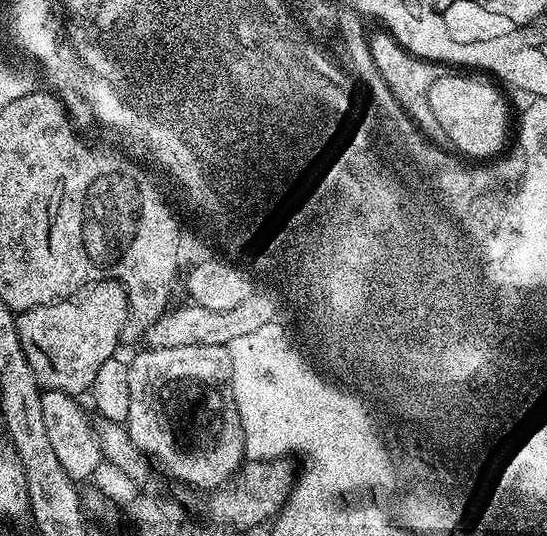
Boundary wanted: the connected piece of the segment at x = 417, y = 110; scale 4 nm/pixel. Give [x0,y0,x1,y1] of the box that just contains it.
[369,29,447,145]

